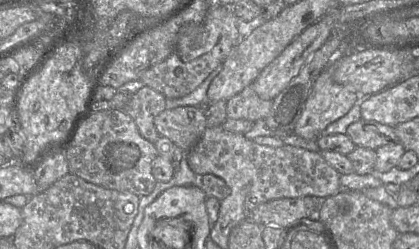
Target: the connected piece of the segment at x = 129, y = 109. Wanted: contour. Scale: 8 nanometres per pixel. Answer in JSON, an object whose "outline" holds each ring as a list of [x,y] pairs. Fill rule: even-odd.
{"outline":[[[144,85],[122,109],[135,121],[143,138],[155,144],[160,135],[156,130],[154,119],[166,109],[166,97],[153,88]]]}

